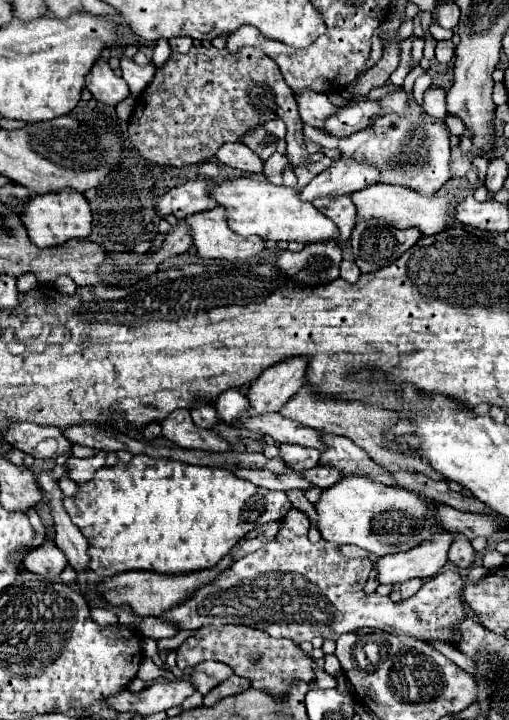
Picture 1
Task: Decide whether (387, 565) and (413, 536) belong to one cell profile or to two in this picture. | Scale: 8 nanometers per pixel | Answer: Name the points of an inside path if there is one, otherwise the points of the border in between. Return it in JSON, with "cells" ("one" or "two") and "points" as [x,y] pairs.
{"cells":"two","points":[[374,558],[407,552],[423,544],[423,541],[430,541],[437,535],[449,534],[453,536],[452,545],[447,553],[449,560]]}

